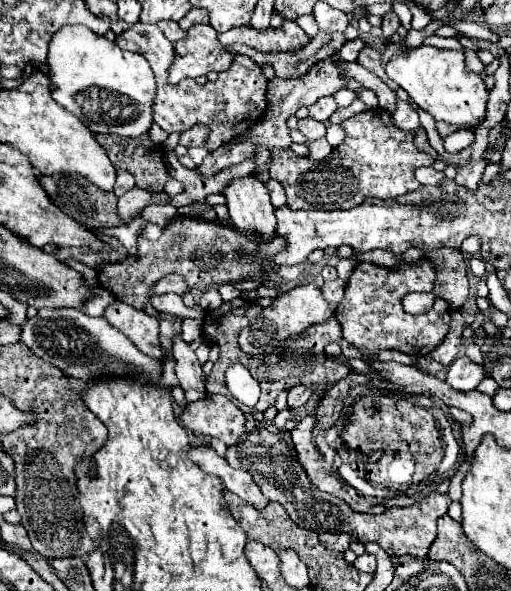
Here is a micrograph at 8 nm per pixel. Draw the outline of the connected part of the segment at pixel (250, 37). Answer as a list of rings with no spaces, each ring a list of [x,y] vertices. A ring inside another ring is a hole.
[[[283,21],[281,27],[267,27],[267,29],[255,29],[251,25],[245,27],[233,27],[233,31],[221,33],[219,43],[223,47],[229,47],[233,43],[245,43],[261,53],[281,53],[281,51],[299,51],[311,41],[311,37],[295,23],[295,21]]]

